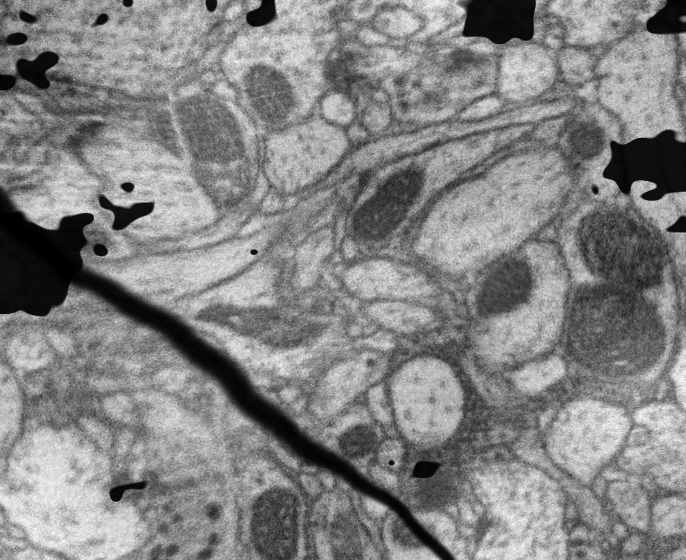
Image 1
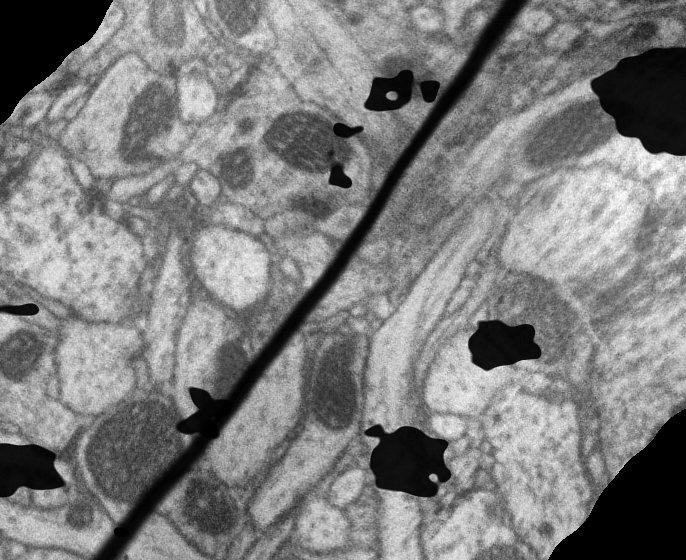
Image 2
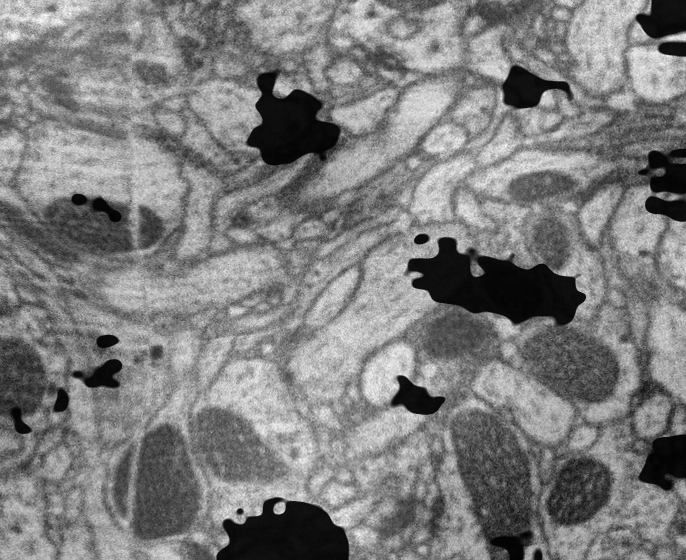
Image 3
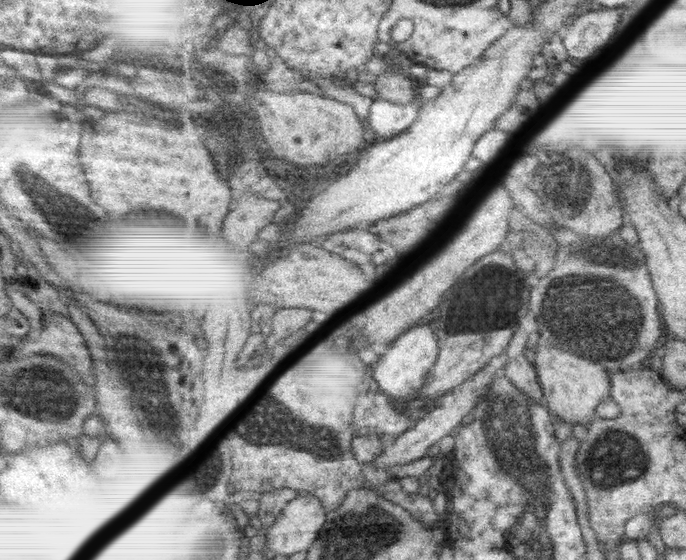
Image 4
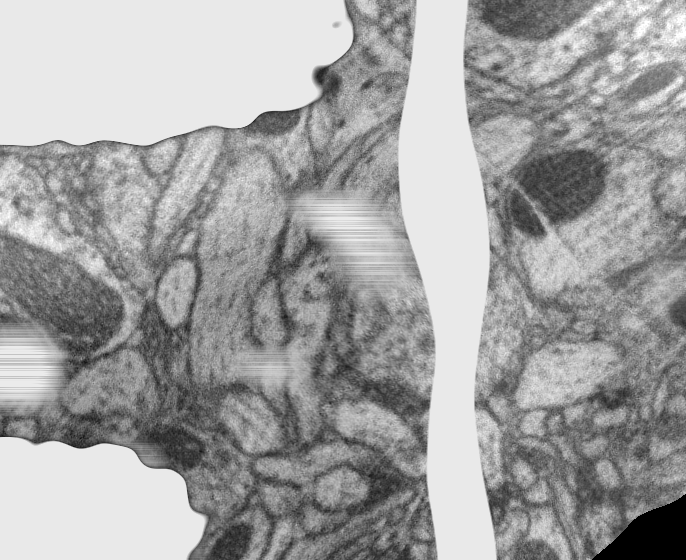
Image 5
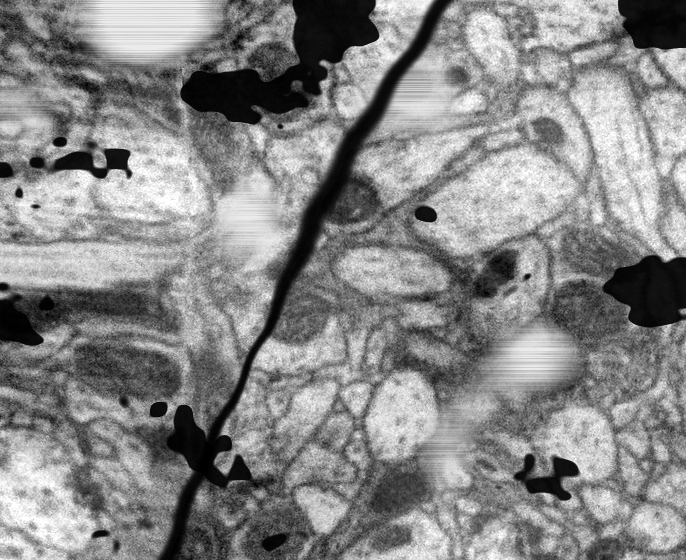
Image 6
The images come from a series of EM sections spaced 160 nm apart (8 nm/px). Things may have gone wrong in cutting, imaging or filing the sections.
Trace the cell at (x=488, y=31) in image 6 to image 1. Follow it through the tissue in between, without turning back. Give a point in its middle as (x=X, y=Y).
(x=529, y=72)

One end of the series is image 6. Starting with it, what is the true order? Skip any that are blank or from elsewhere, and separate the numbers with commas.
6, 1, 2, 4, 3, 5

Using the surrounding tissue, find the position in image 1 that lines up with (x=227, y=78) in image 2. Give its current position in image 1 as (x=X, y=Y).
(x=333, y=481)

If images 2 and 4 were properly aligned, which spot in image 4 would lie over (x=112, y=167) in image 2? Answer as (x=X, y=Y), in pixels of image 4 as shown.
(x=419, y=531)

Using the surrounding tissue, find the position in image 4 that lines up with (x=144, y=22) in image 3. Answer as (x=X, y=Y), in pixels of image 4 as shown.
(x=196, y=13)

